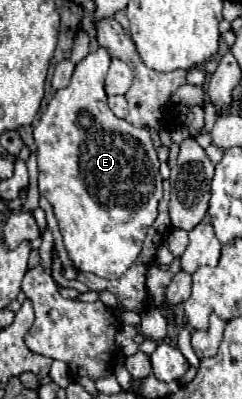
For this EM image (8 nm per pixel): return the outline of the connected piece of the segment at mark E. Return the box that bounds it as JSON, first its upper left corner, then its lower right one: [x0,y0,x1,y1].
[34,48,162,280]

